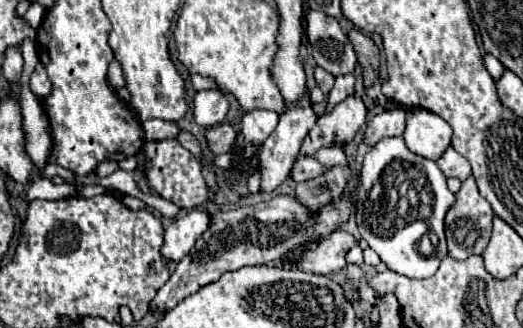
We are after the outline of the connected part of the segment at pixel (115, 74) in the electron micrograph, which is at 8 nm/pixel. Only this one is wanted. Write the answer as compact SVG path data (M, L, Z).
M113 59L108 67L108 82L114 89L118 89L125 86L125 80L121 65Z

